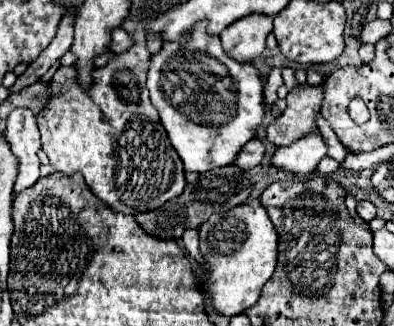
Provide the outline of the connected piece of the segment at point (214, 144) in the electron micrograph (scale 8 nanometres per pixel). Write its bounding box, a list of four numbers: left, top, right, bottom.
[147,27,263,171]

